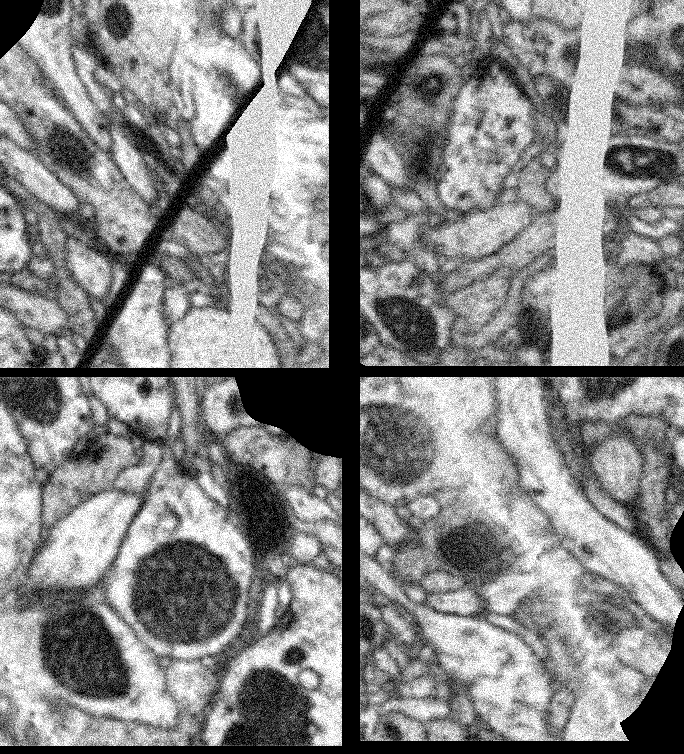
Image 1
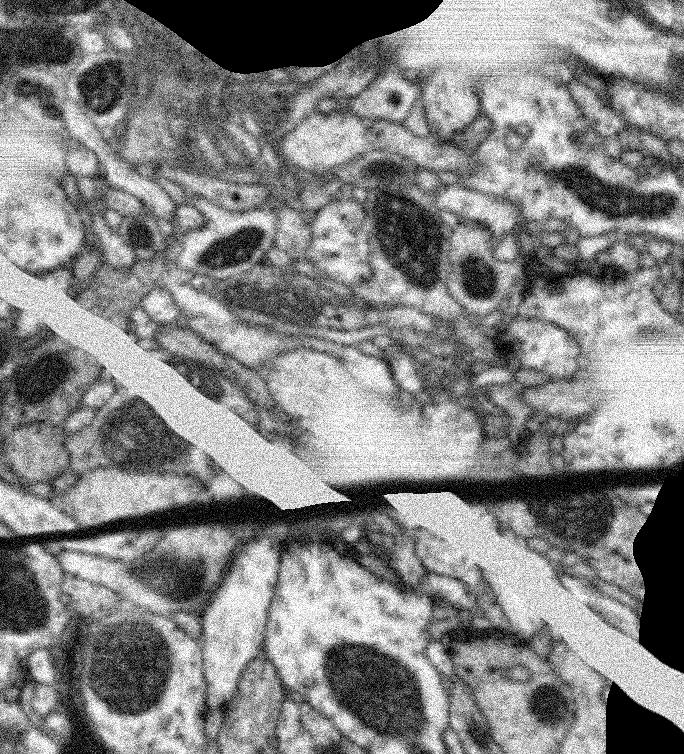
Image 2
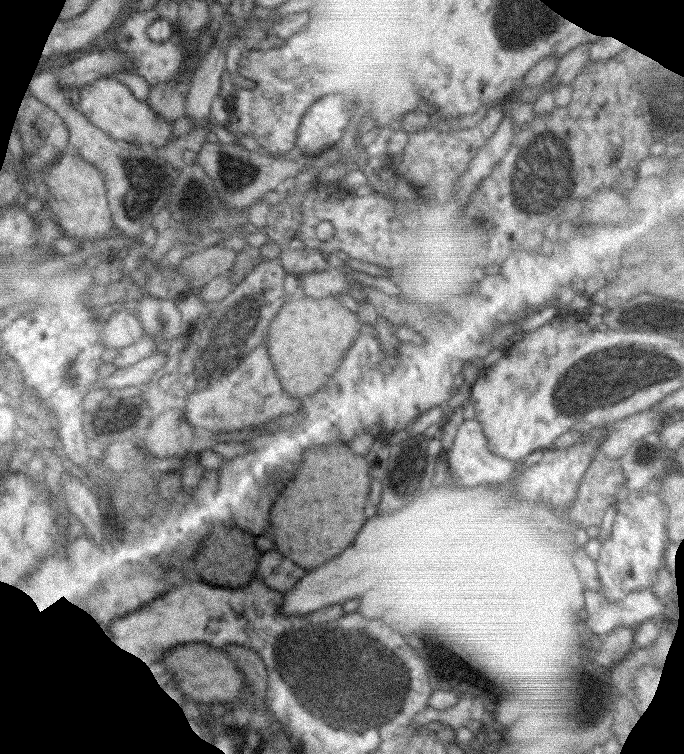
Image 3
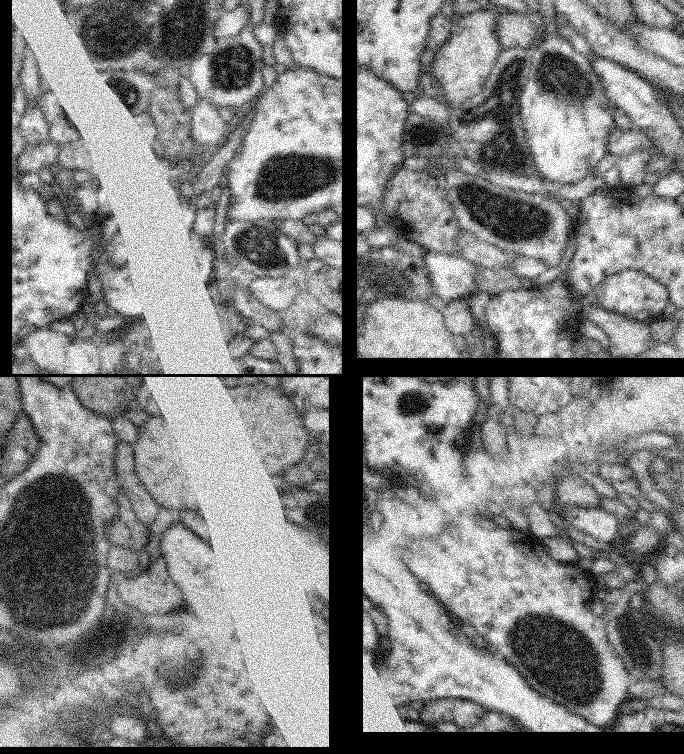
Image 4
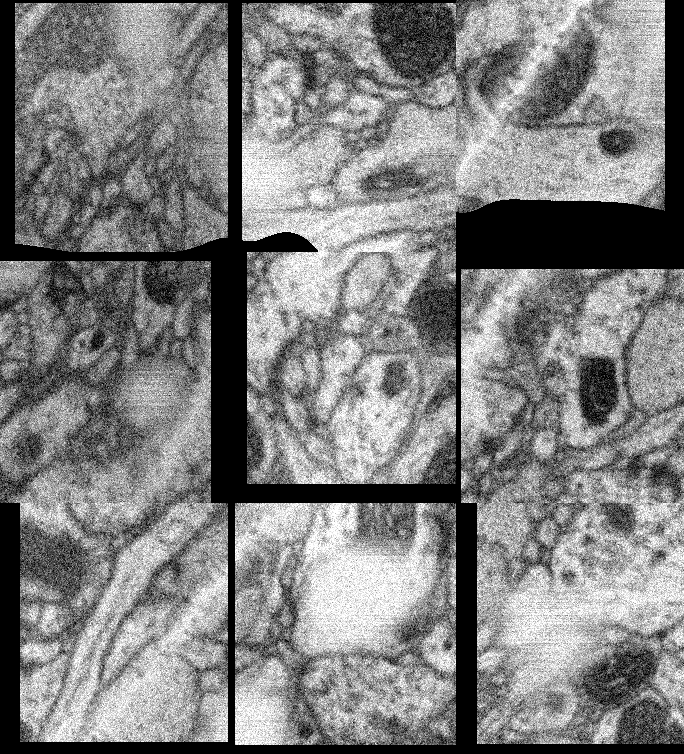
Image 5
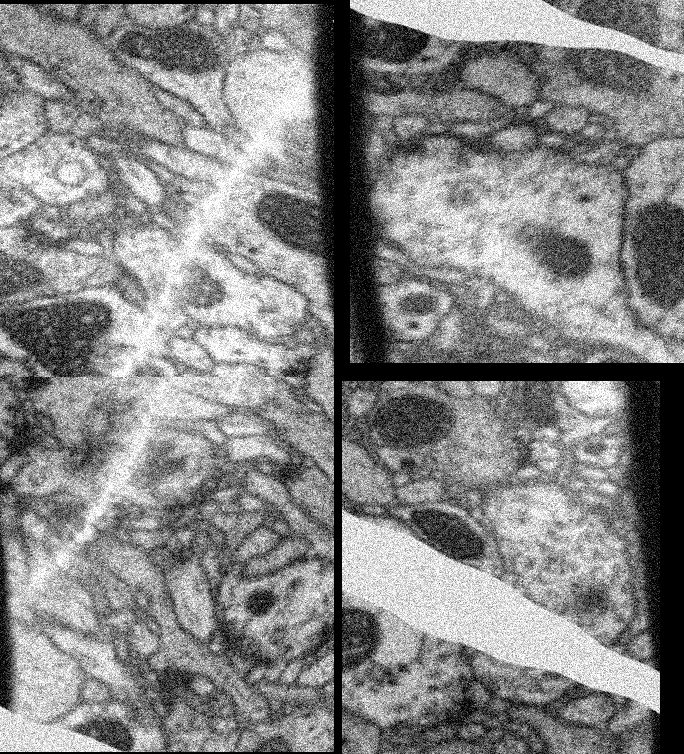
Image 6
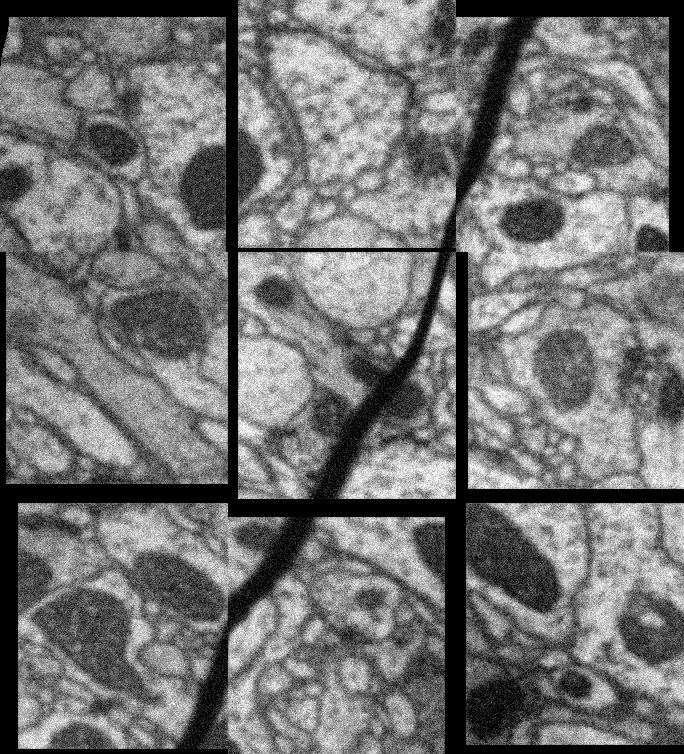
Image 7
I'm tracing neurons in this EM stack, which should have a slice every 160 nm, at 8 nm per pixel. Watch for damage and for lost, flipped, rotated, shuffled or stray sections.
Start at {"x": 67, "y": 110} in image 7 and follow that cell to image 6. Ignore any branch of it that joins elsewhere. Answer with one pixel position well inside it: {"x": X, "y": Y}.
{"x": 346, "y": 463}

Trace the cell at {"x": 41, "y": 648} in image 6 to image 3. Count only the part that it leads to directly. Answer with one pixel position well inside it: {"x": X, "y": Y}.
{"x": 308, "y": 338}

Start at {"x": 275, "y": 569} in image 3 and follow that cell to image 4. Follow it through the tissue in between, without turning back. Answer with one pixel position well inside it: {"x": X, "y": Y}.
{"x": 146, "y": 510}

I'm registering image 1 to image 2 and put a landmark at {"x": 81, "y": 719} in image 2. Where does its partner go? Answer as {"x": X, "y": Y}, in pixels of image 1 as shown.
{"x": 254, "y": 563}

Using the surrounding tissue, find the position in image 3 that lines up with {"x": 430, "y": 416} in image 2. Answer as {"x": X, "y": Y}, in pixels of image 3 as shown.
{"x": 357, "y": 243}

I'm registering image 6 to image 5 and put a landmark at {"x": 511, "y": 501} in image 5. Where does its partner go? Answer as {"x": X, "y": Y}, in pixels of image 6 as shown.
{"x": 537, "y": 85}

